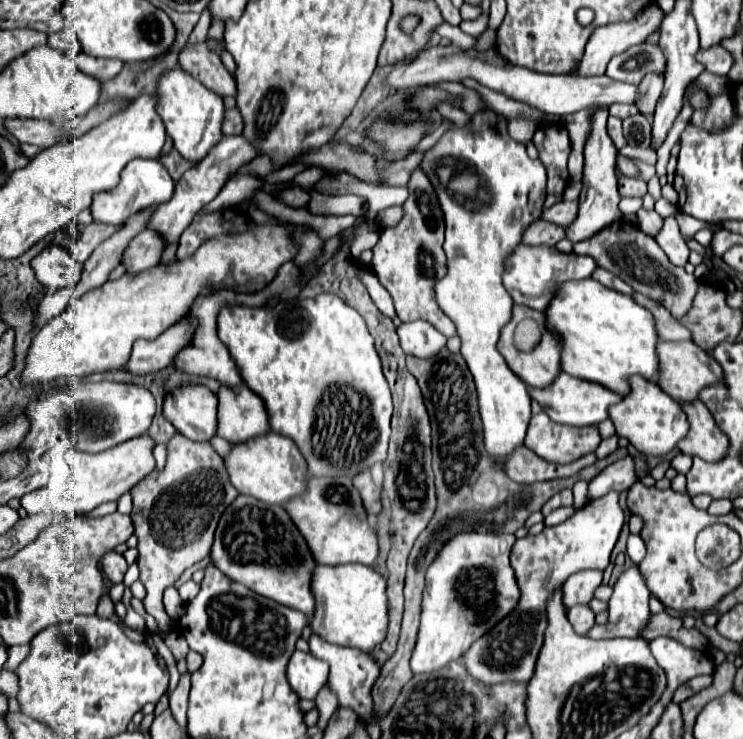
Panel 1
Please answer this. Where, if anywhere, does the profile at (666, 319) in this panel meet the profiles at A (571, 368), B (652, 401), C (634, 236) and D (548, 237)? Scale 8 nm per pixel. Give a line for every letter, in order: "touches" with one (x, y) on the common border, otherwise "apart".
A: touches (650, 313)
B: apart
C: touches (660, 303)
D: apart

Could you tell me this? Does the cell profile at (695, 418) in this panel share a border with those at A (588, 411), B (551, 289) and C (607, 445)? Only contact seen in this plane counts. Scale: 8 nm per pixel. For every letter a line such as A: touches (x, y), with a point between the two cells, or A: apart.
A: apart
B: apart
C: apart

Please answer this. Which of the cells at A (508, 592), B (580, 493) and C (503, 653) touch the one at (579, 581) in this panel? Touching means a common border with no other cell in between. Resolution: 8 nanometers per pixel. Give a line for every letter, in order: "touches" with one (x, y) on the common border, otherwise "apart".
A: apart
B: apart
C: touches (578, 570)

